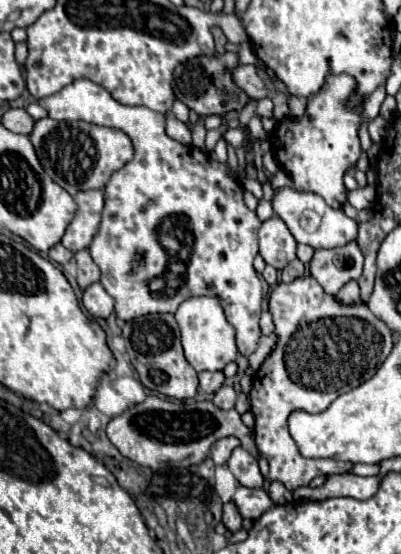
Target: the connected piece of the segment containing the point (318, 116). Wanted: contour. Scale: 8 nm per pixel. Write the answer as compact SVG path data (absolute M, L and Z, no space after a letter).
M330 75L326 77L322 89L308 97L306 113L302 119L286 117L276 123L276 129L270 133L272 153L278 159L280 167L292 177L294 189L312 191L324 197L326 205L332 209L342 209L348 199L348 189L344 187L344 173L354 169L360 159L360 125L366 99L358 99L356 107L348 107L350 97L356 95L356 79L350 75Z

